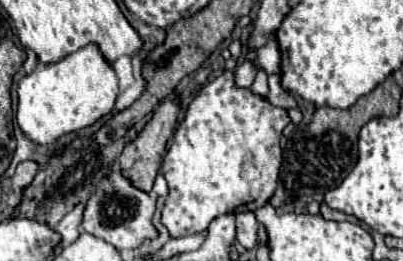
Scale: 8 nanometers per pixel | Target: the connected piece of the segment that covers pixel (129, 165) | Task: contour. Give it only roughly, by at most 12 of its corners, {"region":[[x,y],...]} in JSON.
{"region":[[178,92],[126,144],[120,170],[150,192],[174,132]]}

